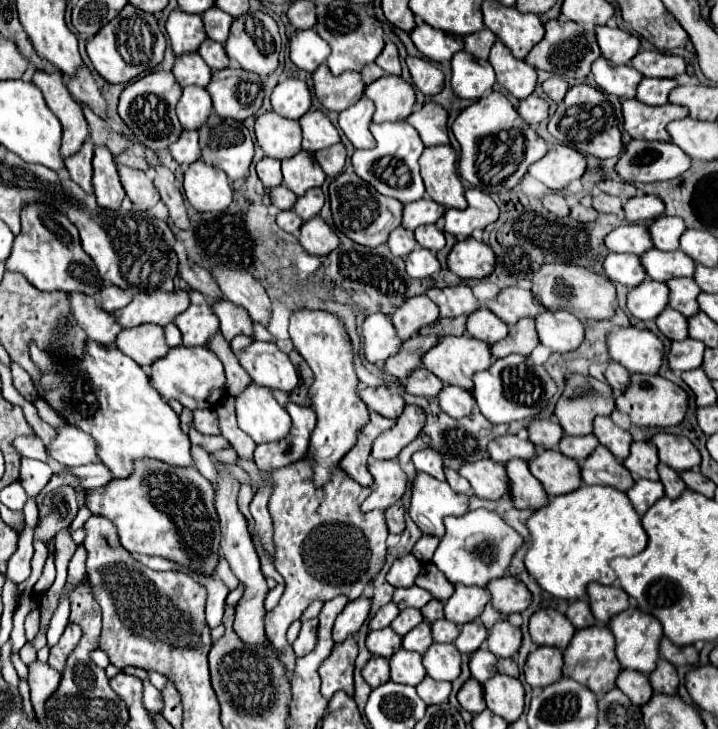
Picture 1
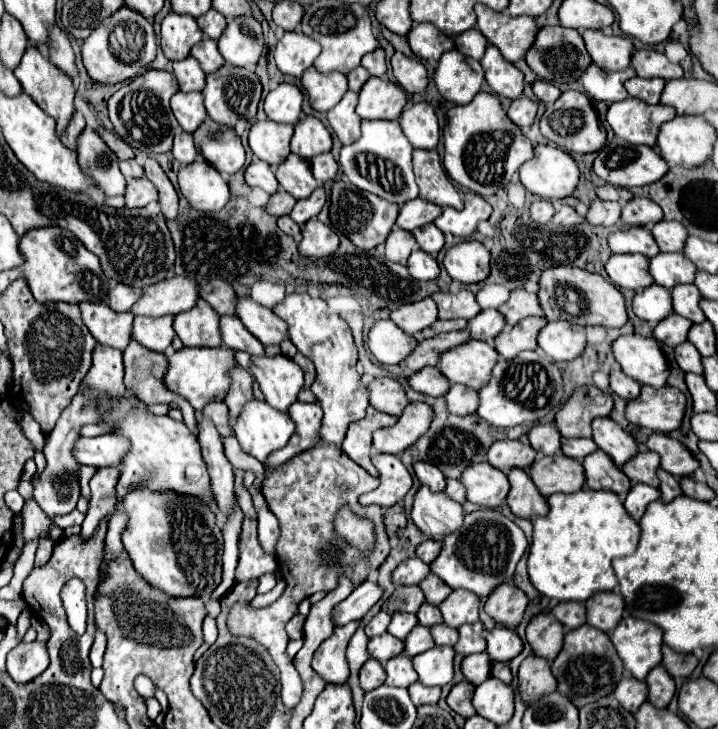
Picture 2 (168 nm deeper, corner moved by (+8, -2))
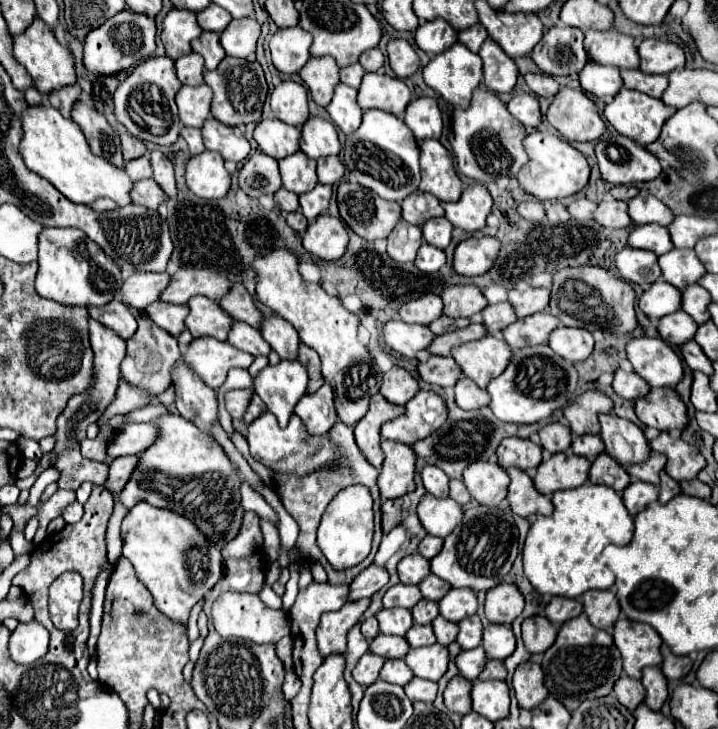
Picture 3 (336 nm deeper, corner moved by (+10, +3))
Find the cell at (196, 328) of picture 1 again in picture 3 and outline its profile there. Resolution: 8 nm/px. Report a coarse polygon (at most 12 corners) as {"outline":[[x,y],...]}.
{"outline":[[192,297],[186,329],[226,341],[234,319],[208,297]]}

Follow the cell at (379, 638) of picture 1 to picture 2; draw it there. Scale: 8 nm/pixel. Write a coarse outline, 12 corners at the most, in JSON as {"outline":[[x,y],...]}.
{"outline":[[388,632],[368,642],[370,656],[386,664],[402,654],[404,642]]}

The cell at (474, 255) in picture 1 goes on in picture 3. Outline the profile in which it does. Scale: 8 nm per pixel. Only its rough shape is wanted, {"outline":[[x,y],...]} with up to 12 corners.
{"outline":[[470,237],[456,247],[454,271],[484,275],[496,261],[496,237]]}

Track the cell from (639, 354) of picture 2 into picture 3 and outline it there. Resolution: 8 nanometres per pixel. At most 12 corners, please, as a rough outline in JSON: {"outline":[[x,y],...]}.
{"outline":[[640,337],[628,361],[650,387],[676,387],[684,367],[662,339]]}

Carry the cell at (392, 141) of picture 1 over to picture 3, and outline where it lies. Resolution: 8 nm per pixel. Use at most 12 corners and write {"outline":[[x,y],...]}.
{"outline":[[380,109],[346,137],[344,165],[382,199],[418,191],[420,149]]}

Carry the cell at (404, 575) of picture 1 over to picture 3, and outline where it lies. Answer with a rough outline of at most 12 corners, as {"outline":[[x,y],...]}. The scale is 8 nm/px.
{"outline":[[412,553],[398,563],[400,581],[418,585],[430,561]]}

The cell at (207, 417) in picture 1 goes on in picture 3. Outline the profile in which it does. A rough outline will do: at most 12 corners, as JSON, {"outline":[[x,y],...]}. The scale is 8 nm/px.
{"outline":[[236,389],[226,395],[226,409],[234,419],[246,413],[254,389]]}

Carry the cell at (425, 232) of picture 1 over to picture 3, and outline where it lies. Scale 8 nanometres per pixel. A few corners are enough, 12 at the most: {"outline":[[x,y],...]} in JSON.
{"outline":[[446,217],[428,219],[422,225],[430,245],[450,245],[452,223]]}

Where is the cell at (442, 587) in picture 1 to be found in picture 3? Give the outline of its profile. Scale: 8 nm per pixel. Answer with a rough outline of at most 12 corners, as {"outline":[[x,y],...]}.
{"outline":[[428,575],[420,585],[424,599],[440,601],[450,583]]}

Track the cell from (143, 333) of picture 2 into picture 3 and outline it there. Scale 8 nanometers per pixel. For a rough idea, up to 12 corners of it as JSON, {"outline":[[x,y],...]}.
{"outline":[[154,301],[148,317],[170,335],[184,331],[188,305]]}

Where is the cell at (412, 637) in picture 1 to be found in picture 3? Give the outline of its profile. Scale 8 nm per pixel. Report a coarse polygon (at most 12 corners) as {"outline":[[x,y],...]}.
{"outline":[[414,623],[406,633],[410,647],[436,643],[432,625]]}

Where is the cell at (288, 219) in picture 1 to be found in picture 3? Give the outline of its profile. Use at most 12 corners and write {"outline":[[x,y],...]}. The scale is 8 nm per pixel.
{"outline":[[300,211],[288,213],[286,221],[296,233],[304,233],[308,227],[306,217]]}

